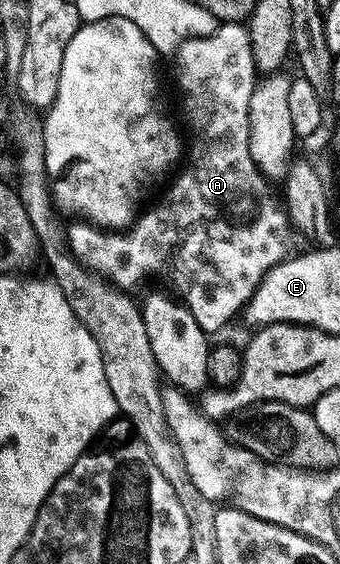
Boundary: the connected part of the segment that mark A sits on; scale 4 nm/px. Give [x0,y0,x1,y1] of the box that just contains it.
[66,23,296,335]

